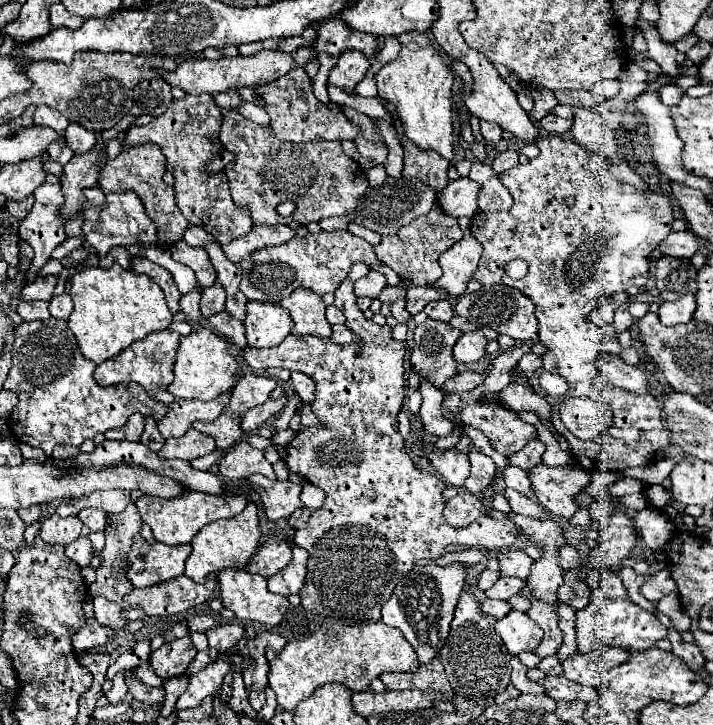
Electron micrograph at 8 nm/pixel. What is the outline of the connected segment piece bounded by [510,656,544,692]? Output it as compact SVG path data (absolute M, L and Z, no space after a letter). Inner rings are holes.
M518 656L510 658L510 666L512 666L512 684L520 690L520 692L544 692L544 688L538 682L530 682L526 678L526 666L520 662Z

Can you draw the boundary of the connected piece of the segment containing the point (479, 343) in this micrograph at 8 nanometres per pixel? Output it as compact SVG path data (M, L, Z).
M480 330L462 334L458 344L454 346L456 362L476 362L476 360L484 358L486 344L488 344L488 340L486 340L486 336Z

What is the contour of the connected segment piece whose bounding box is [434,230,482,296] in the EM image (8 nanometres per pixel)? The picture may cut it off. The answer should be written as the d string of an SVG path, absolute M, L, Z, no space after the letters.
M470 230L464 232L464 238L458 244L450 246L450 250L440 254L438 262L444 274L434 286L444 288L450 296L464 294L468 280L474 278L480 254L482 254L482 244L470 234Z

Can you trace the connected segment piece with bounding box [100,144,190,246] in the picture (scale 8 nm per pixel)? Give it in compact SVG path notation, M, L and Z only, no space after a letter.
M138 144L128 150L122 150L114 160L106 162L106 166L100 172L100 184L104 192L134 190L144 202L146 214L158 228L158 244L170 246L182 240L186 228L190 228L190 222L180 214L178 206L174 204L174 190L164 182L162 178L164 172L166 172L166 156L160 152L160 148L154 144Z

